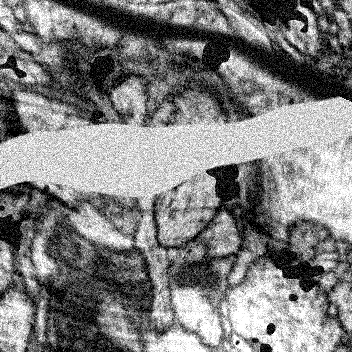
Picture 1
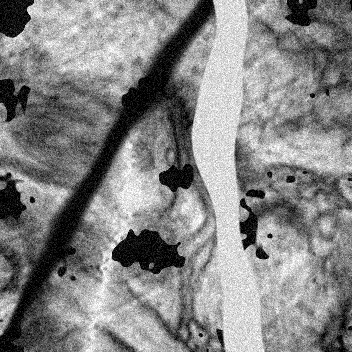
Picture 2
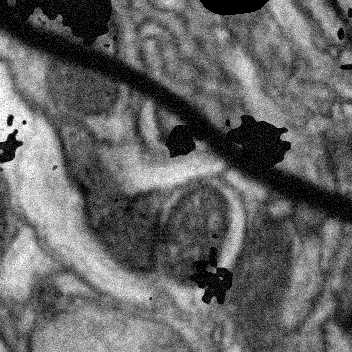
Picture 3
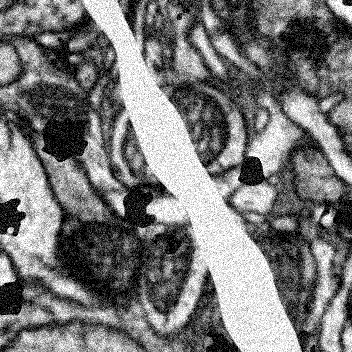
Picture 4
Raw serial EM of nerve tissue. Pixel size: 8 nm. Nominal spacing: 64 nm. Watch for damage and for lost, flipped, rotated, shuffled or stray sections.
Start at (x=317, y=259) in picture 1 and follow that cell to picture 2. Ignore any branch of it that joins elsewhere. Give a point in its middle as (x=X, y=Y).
(x=324, y=202)

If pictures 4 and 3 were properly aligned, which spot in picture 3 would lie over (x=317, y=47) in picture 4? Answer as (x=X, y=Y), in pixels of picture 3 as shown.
(x=280, y=76)

